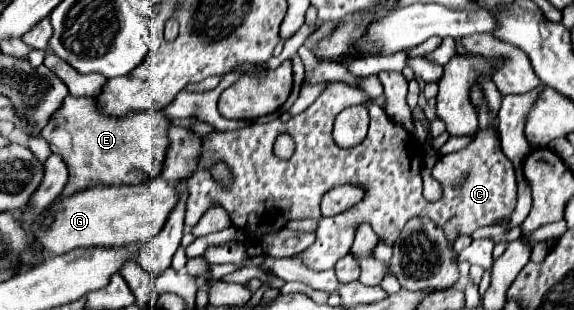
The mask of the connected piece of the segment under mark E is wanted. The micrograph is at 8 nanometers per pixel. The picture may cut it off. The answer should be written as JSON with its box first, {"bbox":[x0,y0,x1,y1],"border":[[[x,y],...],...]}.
{"bbox":[39,95,169,197],"border":[[[67,95],[39,135],[47,139],[51,151],[59,153],[71,169],[69,185],[61,193],[61,197],[65,197],[95,183],[137,185],[147,181],[149,175],[157,177],[169,145],[167,127],[169,121],[159,111],[131,113],[129,117],[105,117],[105,113],[97,109],[93,97]]]}

